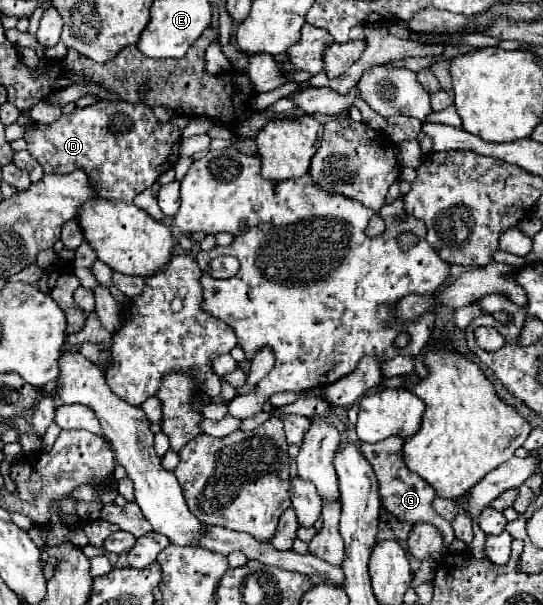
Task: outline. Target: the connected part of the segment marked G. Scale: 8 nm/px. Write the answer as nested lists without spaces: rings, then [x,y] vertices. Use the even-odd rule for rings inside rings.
[[[388,437],[384,441],[378,443],[362,443],[360,449],[364,453],[364,457],[370,461],[376,477],[378,477],[378,493],[382,499],[382,505],[386,511],[390,511],[398,521],[416,525],[416,523],[430,523],[436,525],[444,537],[446,547],[450,547],[450,543],[454,541],[454,531],[452,525],[448,521],[444,521],[432,507],[432,501],[436,499],[436,491],[434,487],[430,487],[420,475],[410,473],[406,461],[404,461],[404,453],[402,453],[402,439],[400,437]]]

